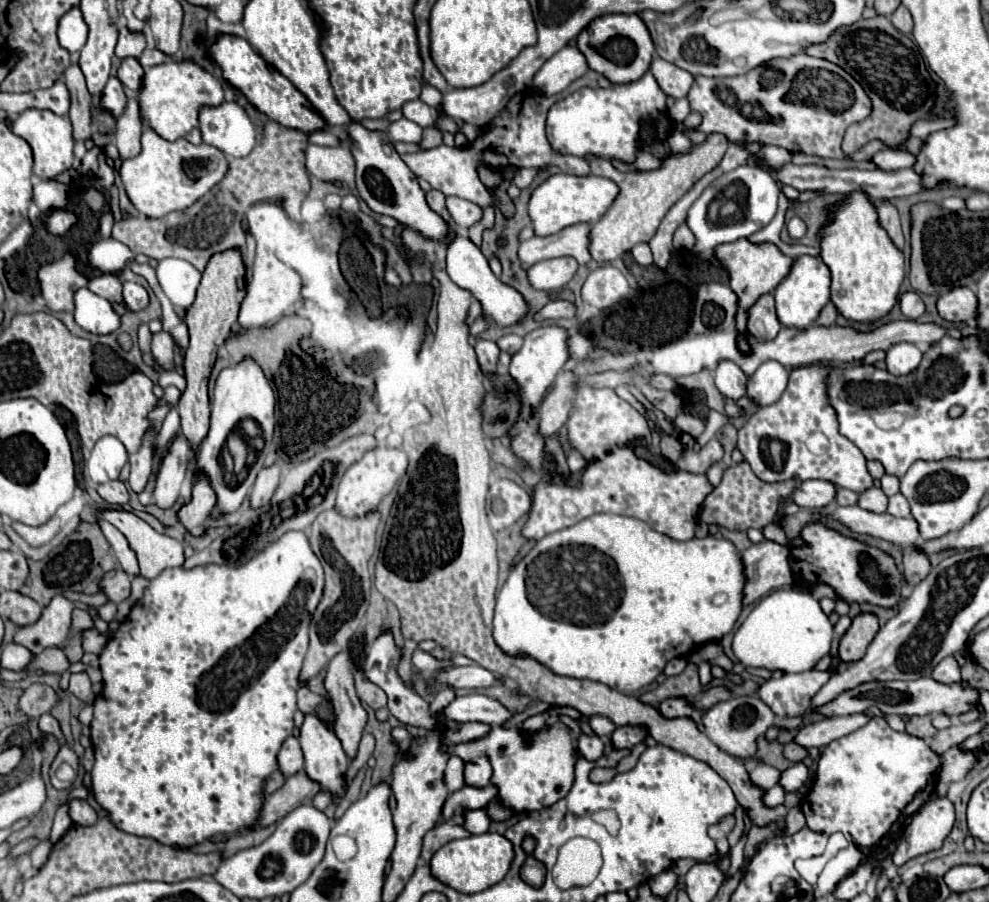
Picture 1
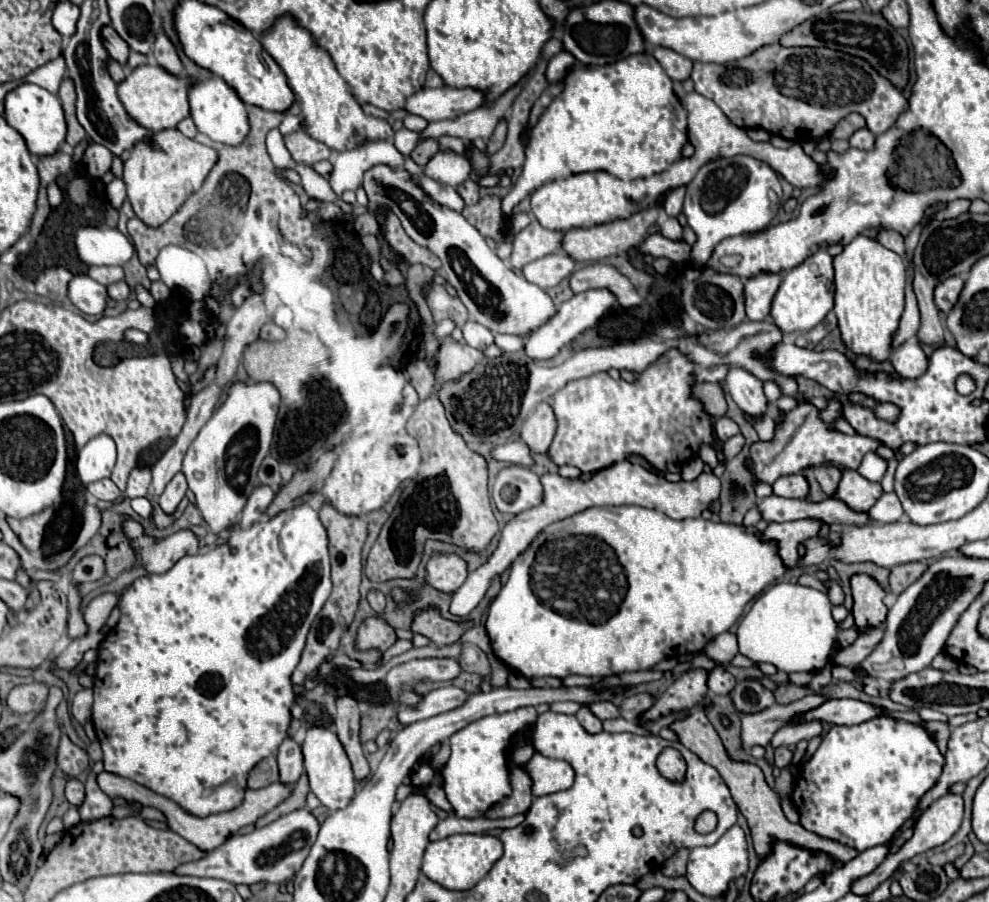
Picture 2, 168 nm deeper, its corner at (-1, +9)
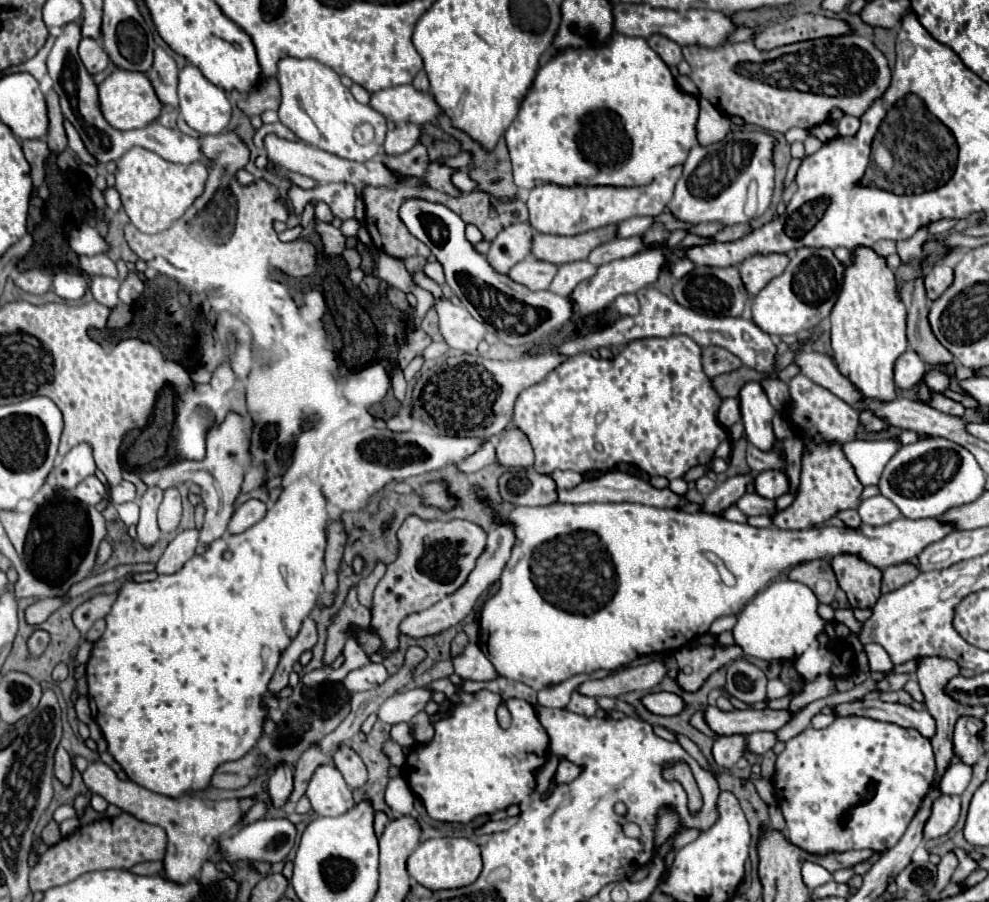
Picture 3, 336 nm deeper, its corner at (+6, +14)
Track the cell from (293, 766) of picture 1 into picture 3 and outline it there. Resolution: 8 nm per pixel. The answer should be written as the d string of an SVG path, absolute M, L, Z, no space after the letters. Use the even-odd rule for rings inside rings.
M279 763L273 775L269 777L269 797L273 805L283 807L291 789L293 789L293 769L287 763Z

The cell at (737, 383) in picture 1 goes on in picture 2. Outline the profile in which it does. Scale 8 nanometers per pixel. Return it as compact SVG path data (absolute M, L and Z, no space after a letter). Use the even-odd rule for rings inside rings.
M730 368L726 376L726 390L740 406L744 414L754 420L760 420L768 410L768 398L764 394L764 384L754 374L742 368Z

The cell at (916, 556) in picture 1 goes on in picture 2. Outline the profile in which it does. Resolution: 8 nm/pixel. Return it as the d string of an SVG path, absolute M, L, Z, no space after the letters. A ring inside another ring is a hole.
M910 562L910 564L894 566L894 568L890 570L890 576L888 576L892 594L904 592L910 584L914 584L914 582L926 572L926 568L928 568L926 562Z

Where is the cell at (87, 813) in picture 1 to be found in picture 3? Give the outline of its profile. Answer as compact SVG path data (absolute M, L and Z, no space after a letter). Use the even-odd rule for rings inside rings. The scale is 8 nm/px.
M59 747L57 753L55 753L55 777L67 787L71 783L71 777L73 777L73 765L71 765L71 757L69 753Z

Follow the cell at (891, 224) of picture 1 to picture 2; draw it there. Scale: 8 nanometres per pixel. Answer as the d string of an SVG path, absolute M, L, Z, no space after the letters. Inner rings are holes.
M884 230L884 232L878 234L878 242L880 242L884 248L888 248L888 250L900 254L900 256L904 254L904 238L902 238L898 232Z

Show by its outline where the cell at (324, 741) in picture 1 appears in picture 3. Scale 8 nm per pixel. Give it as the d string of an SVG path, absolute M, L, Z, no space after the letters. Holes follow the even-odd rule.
M323 763L315 769L307 787L307 797L315 813L331 817L343 815L355 803L351 787L333 763Z

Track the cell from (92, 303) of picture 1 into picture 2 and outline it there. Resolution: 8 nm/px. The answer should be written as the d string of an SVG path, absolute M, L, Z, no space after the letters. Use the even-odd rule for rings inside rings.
M88 274L74 276L68 284L70 302L84 314L102 314L106 308L106 288Z

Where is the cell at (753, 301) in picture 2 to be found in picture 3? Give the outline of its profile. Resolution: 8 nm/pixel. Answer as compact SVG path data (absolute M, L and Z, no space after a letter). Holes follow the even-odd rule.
M779 253L753 255L753 257L745 259L739 265L739 273L741 273L741 279L743 279L749 295L755 297L773 277L781 275L783 269L787 267L787 261L789 261L789 257L779 255Z

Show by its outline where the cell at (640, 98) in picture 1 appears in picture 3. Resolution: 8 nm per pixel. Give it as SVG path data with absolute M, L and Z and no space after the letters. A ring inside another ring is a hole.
M615 33L603 49L565 49L543 65L527 93L519 115L505 131L517 187L533 189L543 183L557 185L647 185L669 167L687 159L695 141L699 105L689 93L681 93L663 59L641 37Z

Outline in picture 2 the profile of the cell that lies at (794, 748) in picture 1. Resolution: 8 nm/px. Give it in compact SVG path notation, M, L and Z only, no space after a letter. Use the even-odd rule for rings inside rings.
M776 748L774 750L774 766L778 766L778 768L784 768L784 766L788 766L790 764L790 760L792 760L792 752L788 750L788 748Z

